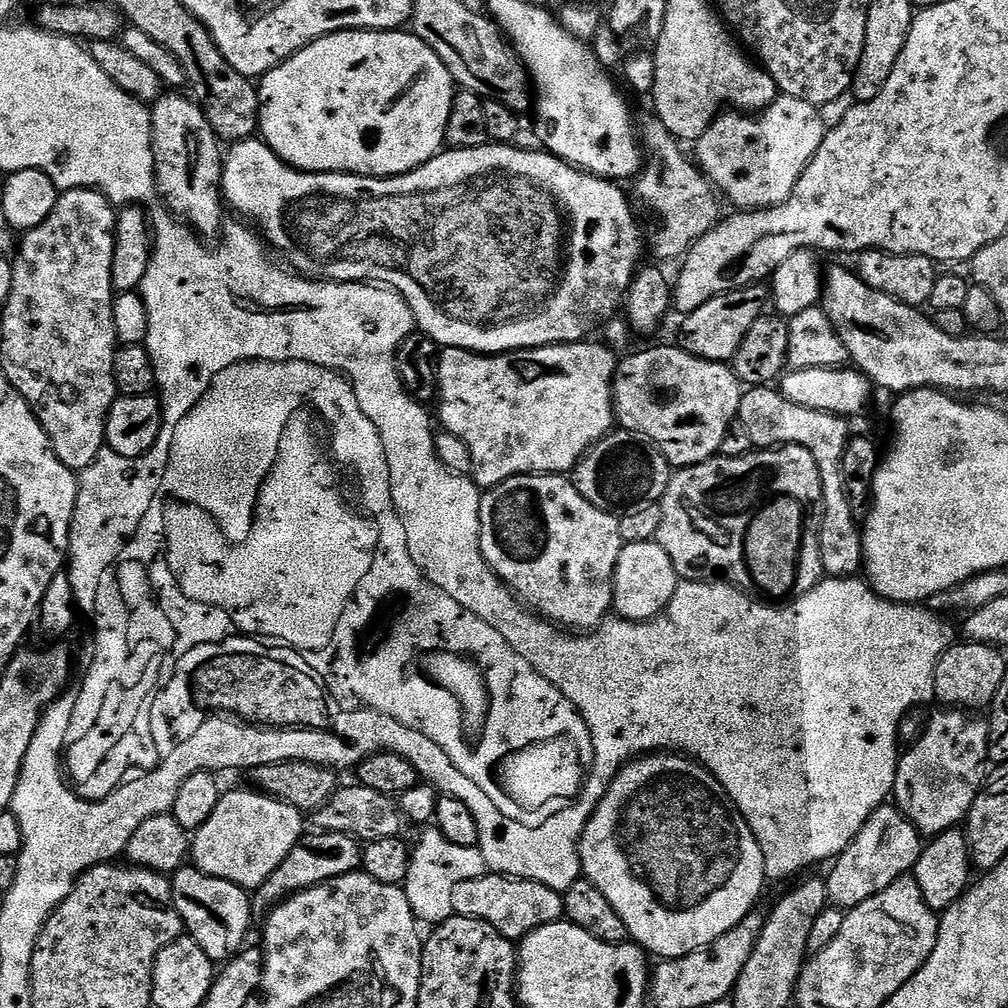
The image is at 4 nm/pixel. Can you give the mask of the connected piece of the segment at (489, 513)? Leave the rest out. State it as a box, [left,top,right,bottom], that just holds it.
[480,474,624,630]

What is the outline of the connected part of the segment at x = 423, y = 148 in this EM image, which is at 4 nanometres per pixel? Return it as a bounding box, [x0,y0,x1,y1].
[258,30,458,177]

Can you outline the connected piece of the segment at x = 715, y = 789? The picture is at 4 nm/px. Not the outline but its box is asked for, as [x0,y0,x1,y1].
[580,754,766,961]

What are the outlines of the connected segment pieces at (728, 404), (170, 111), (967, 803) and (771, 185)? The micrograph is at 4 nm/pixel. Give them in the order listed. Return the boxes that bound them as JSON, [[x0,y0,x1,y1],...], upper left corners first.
[[613,346,743,469],[150,92,224,237],[892,710,990,837],[695,98,825,210]]

